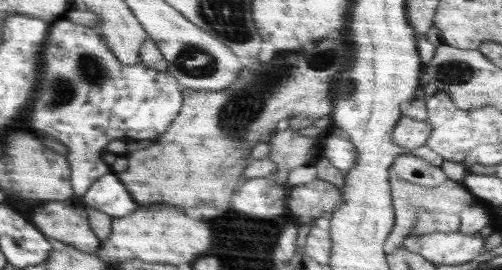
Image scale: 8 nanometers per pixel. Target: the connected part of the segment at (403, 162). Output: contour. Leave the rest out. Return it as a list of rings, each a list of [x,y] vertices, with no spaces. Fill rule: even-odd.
[[[412,153],[396,157],[394,169],[405,181],[424,185],[424,187],[436,187],[436,185],[440,185],[447,180],[447,175],[440,169],[440,166],[434,166]]]

